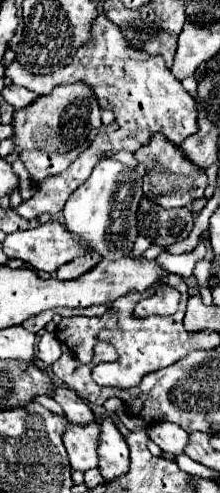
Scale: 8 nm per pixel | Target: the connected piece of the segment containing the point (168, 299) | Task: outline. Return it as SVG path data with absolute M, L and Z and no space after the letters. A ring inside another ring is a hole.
M162 285L154 295L142 299L136 305L136 315L138 317L172 315L178 311L178 303L180 303L180 293L170 285Z

